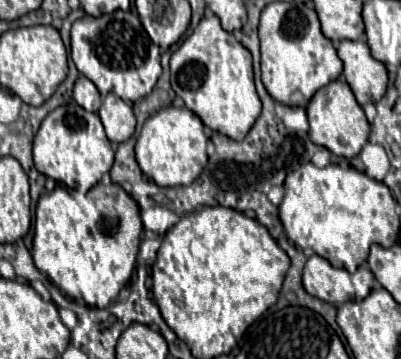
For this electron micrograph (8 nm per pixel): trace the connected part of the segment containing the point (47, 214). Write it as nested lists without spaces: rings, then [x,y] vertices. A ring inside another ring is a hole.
[[[99,182],[87,194],[57,186],[37,202],[33,262],[69,298],[105,308],[135,272],[141,234],[139,204],[119,184]]]

